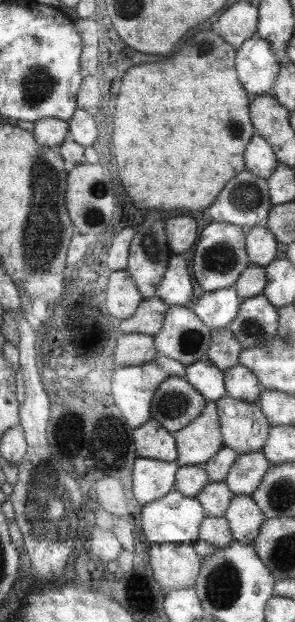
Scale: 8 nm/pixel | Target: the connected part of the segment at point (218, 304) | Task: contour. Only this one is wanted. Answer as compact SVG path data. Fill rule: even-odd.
M234 287L206 292L193 306L195 314L212 330L228 328L238 316L242 299Z

